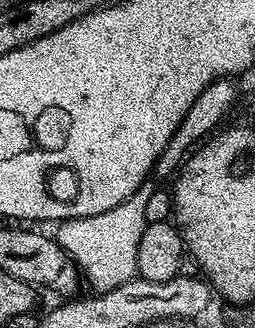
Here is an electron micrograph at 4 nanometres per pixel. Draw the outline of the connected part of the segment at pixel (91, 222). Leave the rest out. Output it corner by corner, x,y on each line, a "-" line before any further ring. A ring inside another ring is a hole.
146,182
131,194
131,198
119,202
119,206
111,206
111,210
103,210
103,214
84,220
60,221
58,228
61,229
55,233
55,239
87,277
87,284
93,287
90,289
94,293
106,292
137,276
139,238
143,238
146,225
147,201
157,191
157,184

